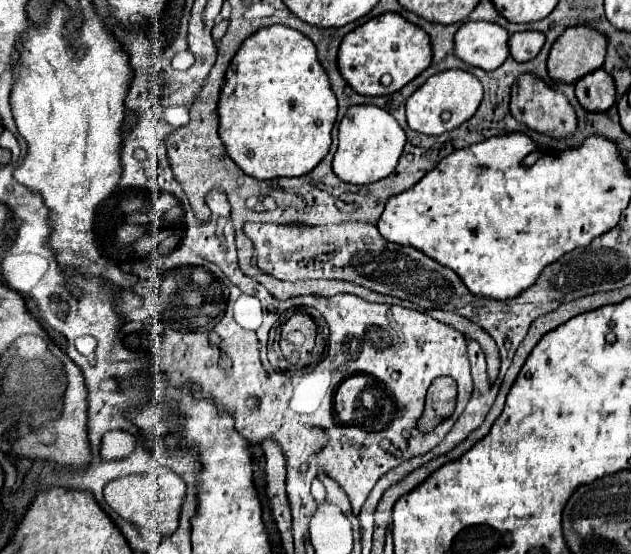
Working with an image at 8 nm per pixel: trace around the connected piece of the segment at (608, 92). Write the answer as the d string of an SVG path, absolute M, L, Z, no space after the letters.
M597 68L575 84L575 94L585 110L605 112L615 104L615 82L603 68Z

